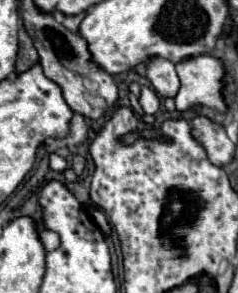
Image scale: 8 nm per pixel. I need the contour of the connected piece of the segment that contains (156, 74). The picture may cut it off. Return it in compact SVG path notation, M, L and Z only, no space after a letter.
M149 57L147 61L143 61L135 67L135 73L149 79L153 89L161 97L175 97L175 93L179 89L179 77L175 73L175 65L167 59Z

